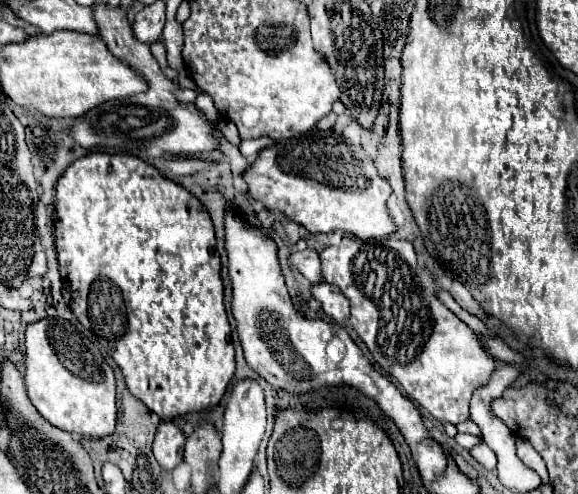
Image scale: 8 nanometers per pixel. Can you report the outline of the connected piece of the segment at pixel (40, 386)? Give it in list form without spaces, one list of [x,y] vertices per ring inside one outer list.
[[[42,319],[26,329],[26,361],[24,361],[26,391],[38,413],[54,427],[86,437],[108,437],[116,427],[116,381],[114,369],[104,361],[100,349],[76,325],[66,319]]]

